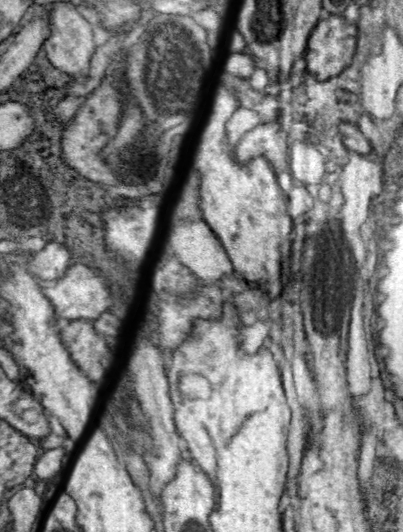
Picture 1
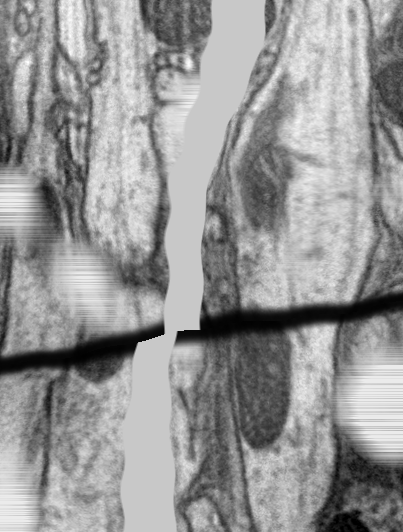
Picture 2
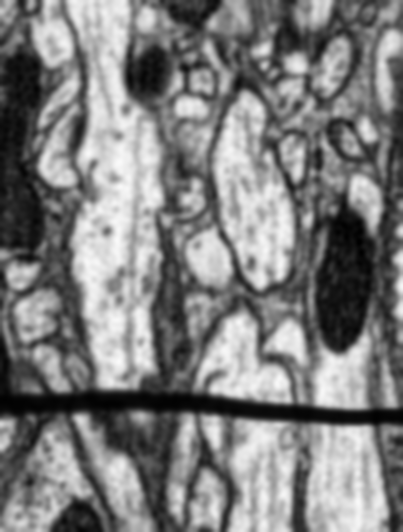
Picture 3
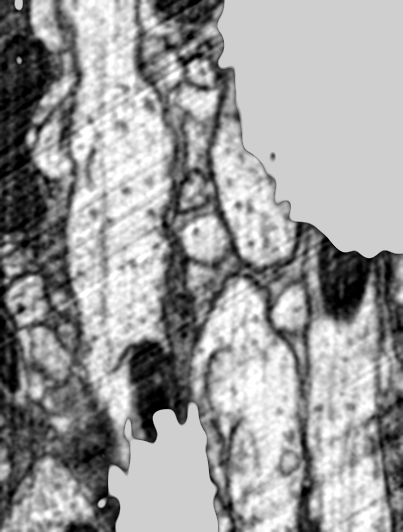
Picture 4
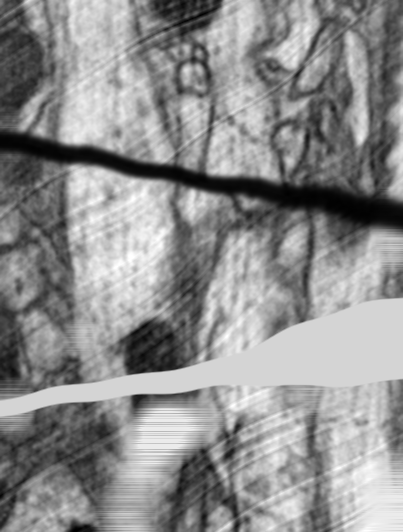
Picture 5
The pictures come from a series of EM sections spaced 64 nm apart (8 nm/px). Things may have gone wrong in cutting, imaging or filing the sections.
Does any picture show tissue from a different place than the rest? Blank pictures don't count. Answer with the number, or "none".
none

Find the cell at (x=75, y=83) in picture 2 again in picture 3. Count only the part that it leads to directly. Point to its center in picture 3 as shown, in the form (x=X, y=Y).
(x=331, y=70)

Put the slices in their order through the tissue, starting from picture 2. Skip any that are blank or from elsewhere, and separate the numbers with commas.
2, 5, 4, 3, 1

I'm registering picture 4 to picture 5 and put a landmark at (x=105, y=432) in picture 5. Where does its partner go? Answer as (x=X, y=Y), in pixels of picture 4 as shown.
(x=101, y=430)

